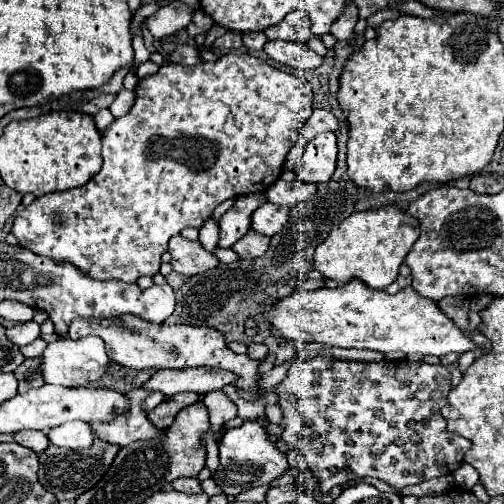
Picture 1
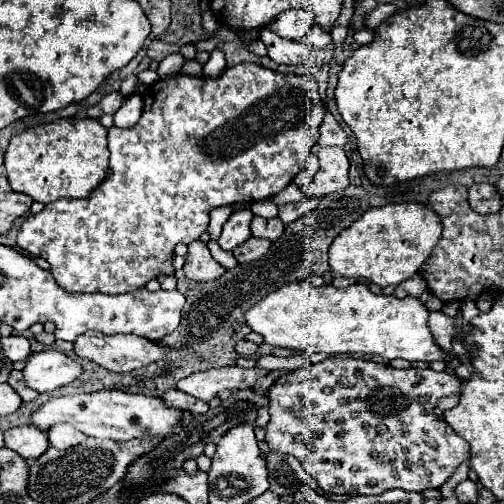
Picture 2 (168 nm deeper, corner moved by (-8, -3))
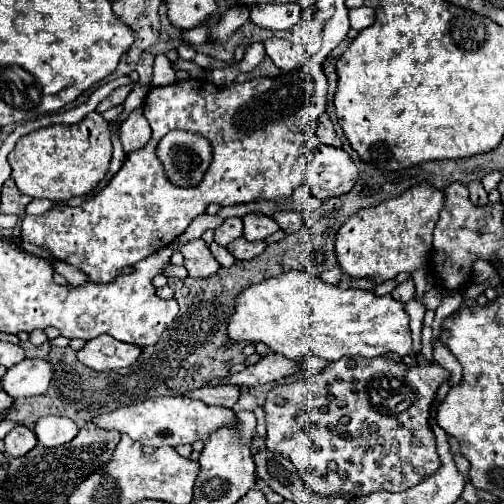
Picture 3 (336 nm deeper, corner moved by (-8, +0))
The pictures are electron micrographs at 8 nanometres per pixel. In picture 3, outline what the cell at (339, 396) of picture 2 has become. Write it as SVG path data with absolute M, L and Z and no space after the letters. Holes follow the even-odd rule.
M384 355L384 357L344 357L344 359L338 359L338 361L332 361L324 367L324 371L320 371L318 375L310 375L310 377L304 377L302 381L294 381L294 383L284 383L284 385L276 385L268 391L268 397L266 397L266 403L264 403L264 411L266 411L266 423L268 423L268 435L266 435L266 449L270 451L276 451L276 453L282 453L284 457L288 457L296 467L298 471L302 473L306 485L322 495L322 497L338 497L338 495L352 495L352 497L360 497L360 495L368 495L368 493L374 493L374 491L404 491L404 489L410 489L414 485L418 485L420 481L424 481L428 475L436 473L440 469L440 457L438 457L438 451L436 451L436 437L428 425L428 409L434 401L434 395L438 391L438 387L448 381L450 373L446 369L442 369L438 363L432 363L432 365L414 365L414 367L408 367L404 363L394 363L392 355Z

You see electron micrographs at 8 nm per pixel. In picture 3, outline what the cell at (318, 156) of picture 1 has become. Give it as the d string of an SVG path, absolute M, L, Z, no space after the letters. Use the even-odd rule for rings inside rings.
M318 145L314 159L308 165L306 181L312 187L314 197L328 199L348 193L358 179L358 169L344 149Z

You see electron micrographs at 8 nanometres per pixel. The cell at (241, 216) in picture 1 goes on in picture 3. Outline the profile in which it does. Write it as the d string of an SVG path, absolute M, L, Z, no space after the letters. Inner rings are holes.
M228 217L224 219L224 223L218 229L214 229L214 241L220 243L222 247L226 247L228 243L232 243L238 237L242 237L242 219L240 217Z

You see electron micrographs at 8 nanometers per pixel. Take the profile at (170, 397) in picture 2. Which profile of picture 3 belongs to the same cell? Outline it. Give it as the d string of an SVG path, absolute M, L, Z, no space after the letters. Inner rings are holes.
M218 385L218 387L200 387L196 391L186 393L190 399L200 399L206 401L208 405L218 405L218 407L228 407L232 409L234 403L238 401L240 387L238 385Z

